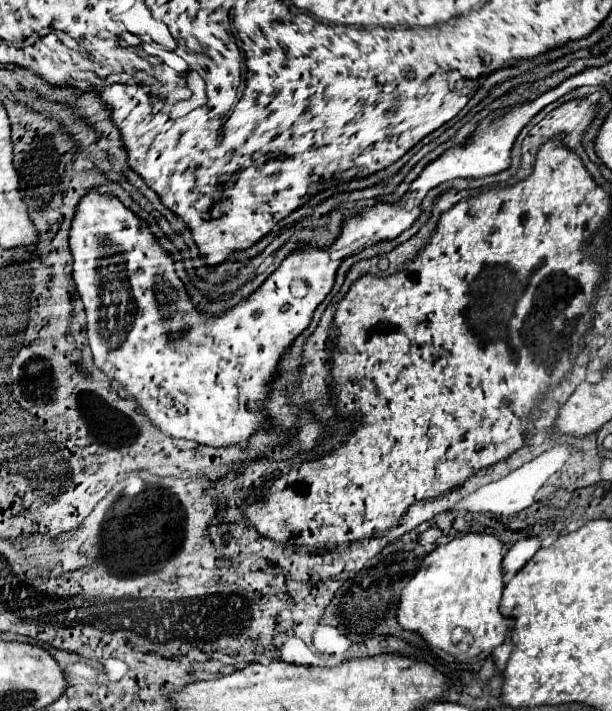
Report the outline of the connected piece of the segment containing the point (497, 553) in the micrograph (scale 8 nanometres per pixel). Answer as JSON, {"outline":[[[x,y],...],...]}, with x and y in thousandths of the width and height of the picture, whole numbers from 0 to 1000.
{"outline":[[[789,748],[747,751],[727,768],[714,768],[704,779],[694,782],[685,805],[658,827],[652,844],[652,878],[662,886],[685,889],[698,900],[704,914],[730,931],[776,931],[796,925],[825,900],[825,895],[835,889],[835,880],[842,878],[842,869],[828,869],[815,858],[819,833],[825,824],[819,799],[825,782],[822,771],[825,768],[812,754]]]}

